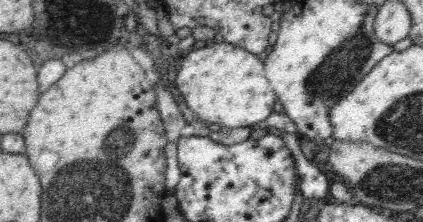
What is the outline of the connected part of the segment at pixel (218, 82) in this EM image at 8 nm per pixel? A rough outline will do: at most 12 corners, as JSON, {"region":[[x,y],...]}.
{"region":[[187,54],[175,86],[197,118],[265,120],[277,100],[255,54]]}

